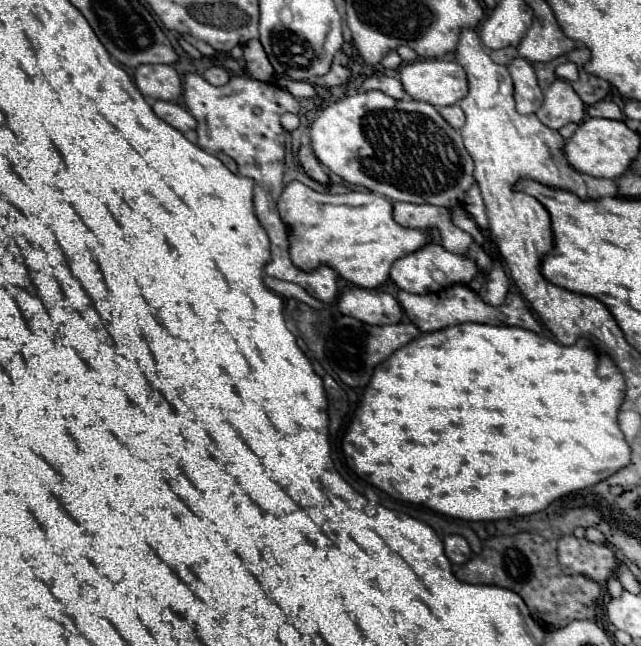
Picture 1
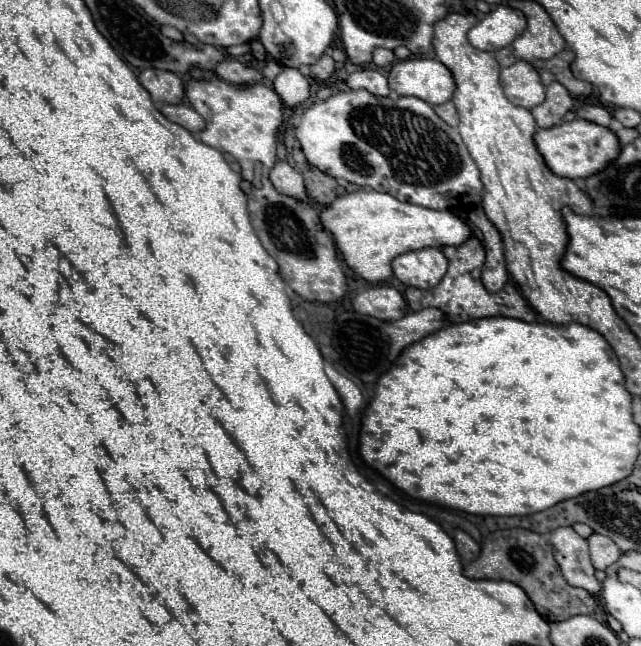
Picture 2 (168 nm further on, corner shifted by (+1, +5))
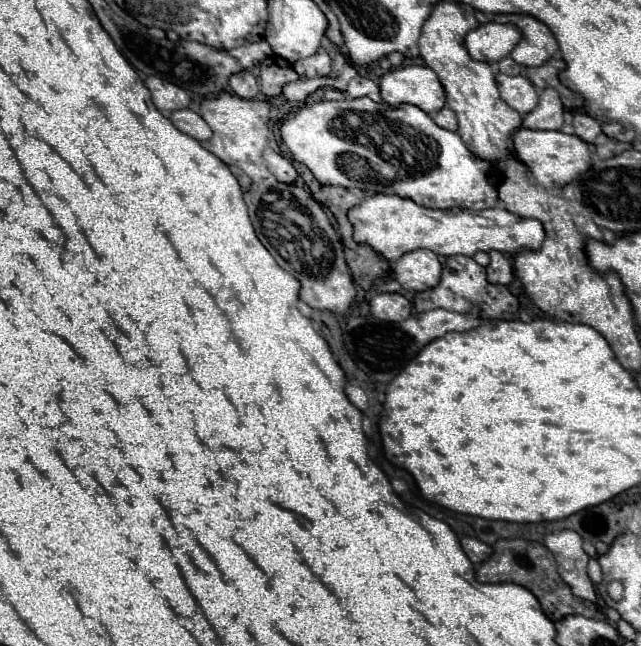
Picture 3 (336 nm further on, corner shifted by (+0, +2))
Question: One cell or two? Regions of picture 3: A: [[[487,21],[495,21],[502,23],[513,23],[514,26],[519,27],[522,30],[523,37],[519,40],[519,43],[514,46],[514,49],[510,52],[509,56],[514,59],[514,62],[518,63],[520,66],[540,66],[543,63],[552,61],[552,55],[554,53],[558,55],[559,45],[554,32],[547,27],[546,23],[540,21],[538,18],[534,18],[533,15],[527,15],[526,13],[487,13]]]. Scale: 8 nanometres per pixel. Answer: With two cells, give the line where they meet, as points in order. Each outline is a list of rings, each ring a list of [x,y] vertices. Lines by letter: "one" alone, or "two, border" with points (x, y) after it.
A: one

